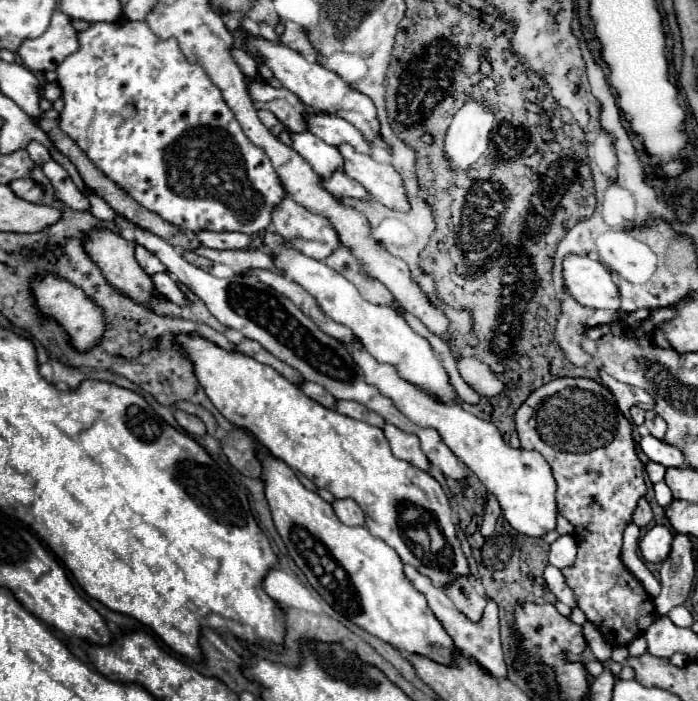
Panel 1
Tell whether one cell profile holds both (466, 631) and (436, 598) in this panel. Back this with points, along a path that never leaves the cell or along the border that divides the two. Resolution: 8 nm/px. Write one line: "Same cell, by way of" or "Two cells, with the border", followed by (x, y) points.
Same cell, by way of (434, 601)

